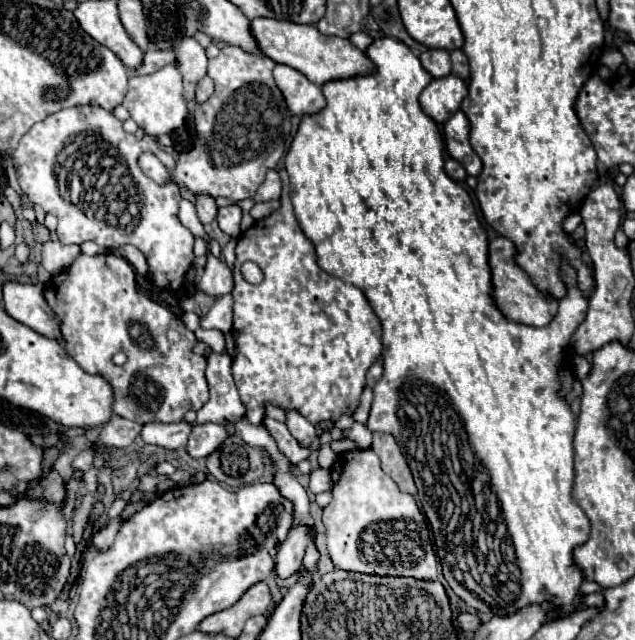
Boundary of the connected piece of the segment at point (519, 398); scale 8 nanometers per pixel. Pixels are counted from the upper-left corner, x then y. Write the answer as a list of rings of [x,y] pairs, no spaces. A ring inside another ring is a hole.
[[[392,36],[374,38],[372,44],[366,48],[364,54],[372,60],[372,64],[376,66],[376,72],[372,72],[372,74],[364,74],[364,76],[342,78],[342,80],[328,80],[328,82],[322,86],[322,92],[324,92],[324,98],[326,98],[326,106],[324,106],[322,110],[314,112],[314,114],[306,114],[306,116],[302,116],[300,126],[298,126],[298,132],[296,132],[296,136],[294,136],[292,144],[290,144],[290,150],[288,150],[288,154],[286,154],[286,172],[288,172],[288,176],[290,176],[290,190],[292,190],[292,196],[290,196],[290,198],[292,198],[292,204],[294,204],[296,220],[300,222],[300,228],[304,230],[304,234],[306,234],[306,236],[314,242],[314,246],[316,246],[316,254],[318,254],[318,264],[320,264],[320,268],[326,270],[328,274],[332,274],[332,276],[336,276],[336,278],[340,278],[340,280],[344,280],[344,282],[356,286],[356,288],[360,288],[360,290],[364,292],[364,296],[368,298],[372,310],[376,312],[376,316],[378,316],[380,322],[382,322],[382,344],[384,344],[382,360],[384,360],[384,374],[382,374],[382,378],[378,380],[378,384],[373,388],[374,402],[372,402],[372,410],[370,410],[370,416],[368,416],[366,428],[368,428],[370,432],[388,432],[388,434],[392,434],[392,436],[396,438],[398,446],[402,448],[402,454],[404,454],[404,458],[406,458],[406,462],[408,462],[408,466],[410,466],[410,470],[412,470],[412,474],[414,474],[414,482],[416,482],[416,488],[418,488],[418,498],[420,498],[422,510],[424,510],[424,514],[426,514],[426,518],[428,518],[428,522],[430,522],[430,526],[432,526],[432,532],[434,532],[436,552],[438,552],[440,562],[442,562],[442,568],[444,568],[444,578],[448,580],[450,588],[452,588],[452,590],[454,590],[454,592],[456,592],[456,594],[458,594],[468,606],[476,608],[478,612],[492,612],[492,614],[510,614],[510,612],[514,612],[514,610],[518,610],[518,608],[522,608],[522,606],[526,606],[526,604],[542,602],[542,600],[548,600],[548,598],[552,598],[552,600],[558,604],[560,614],[568,614],[568,612],[574,612],[576,608],[584,608],[584,606],[602,606],[602,604],[604,604],[602,594],[590,594],[590,596],[586,596],[582,606],[576,606],[576,604],[572,602],[574,596],[576,596],[576,592],[578,592],[578,588],[580,588],[580,584],[582,584],[582,574],[580,574],[580,570],[578,570],[578,568],[574,566],[574,562],[572,562],[572,550],[574,550],[574,546],[580,546],[580,544],[584,544],[584,542],[588,540],[588,534],[590,534],[590,522],[588,522],[584,510],[572,500],[572,484],[574,484],[574,432],[576,432],[576,426],[574,426],[574,416],[572,416],[568,404],[566,404],[562,398],[558,398],[558,394],[556,394],[558,388],[560,388],[560,382],[558,382],[558,378],[556,378],[556,366],[564,360],[564,354],[566,354],[566,348],[568,348],[570,336],[574,334],[576,326],[584,320],[586,310],[588,310],[588,302],[586,302],[586,298],[584,298],[584,296],[580,294],[580,290],[576,288],[576,274],[574,274],[574,270],[572,270],[566,262],[562,262],[562,270],[560,270],[560,272],[562,272],[564,282],[568,284],[568,294],[566,294],[566,298],[562,298],[562,304],[560,304],[560,308],[558,308],[558,314],[556,314],[556,318],[554,318],[548,326],[534,328],[534,326],[514,324],[514,322],[508,322],[508,320],[500,314],[500,310],[494,306],[492,292],[490,292],[490,290],[492,290],[492,284],[490,284],[490,268],[488,268],[488,236],[486,236],[486,230],[480,226],[480,220],[478,220],[476,208],[474,208],[472,198],[468,196],[468,192],[466,192],[464,188],[460,188],[460,186],[458,186],[452,178],[448,178],[448,174],[444,172],[444,139],[442,132],[438,124],[434,124],[434,120],[430,120],[430,116],[426,116],[426,114],[422,112],[420,104],[418,104],[418,96],[422,94],[422,90],[426,88],[426,84],[430,84],[432,76],[422,68],[420,60],[410,52],[410,48],[408,48],[404,42],[400,42],[400,40],[392,38]]]

